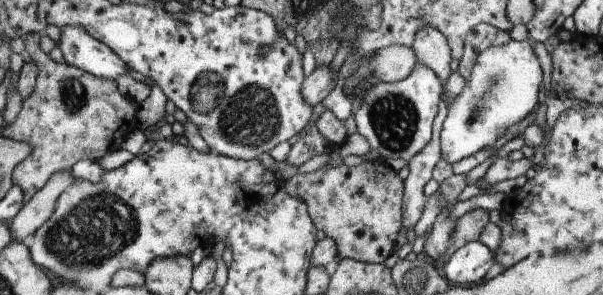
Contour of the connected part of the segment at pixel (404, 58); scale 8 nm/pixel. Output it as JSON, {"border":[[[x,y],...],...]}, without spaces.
{"border":[[[402,45],[384,47],[370,55],[372,59],[372,77],[380,83],[396,83],[408,77],[408,73],[418,63],[412,49]]]}

